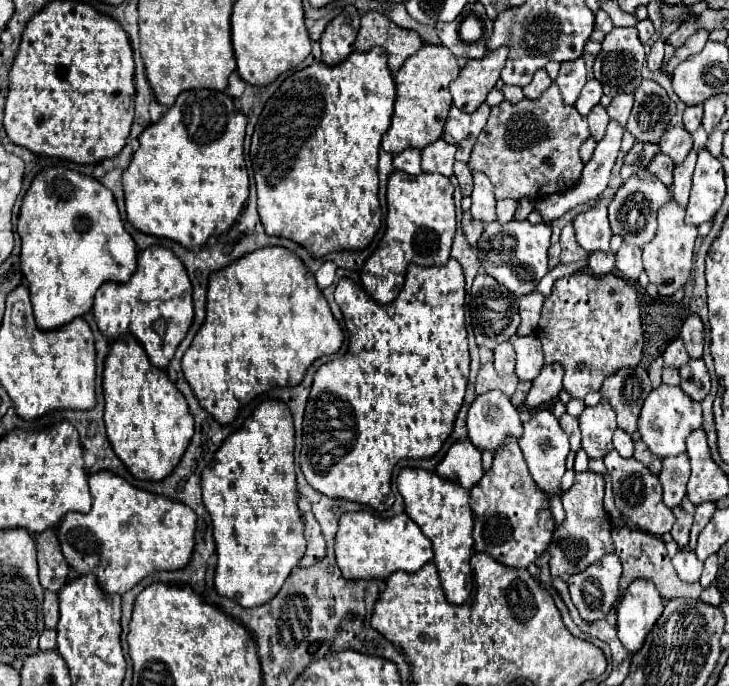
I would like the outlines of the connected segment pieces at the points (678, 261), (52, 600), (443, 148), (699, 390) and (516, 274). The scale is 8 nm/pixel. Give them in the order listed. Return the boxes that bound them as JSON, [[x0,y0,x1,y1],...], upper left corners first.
[[642,197,698,295],[44,591,58,629],[422,139,456,177],[680,359,710,401],[478,221,550,297]]

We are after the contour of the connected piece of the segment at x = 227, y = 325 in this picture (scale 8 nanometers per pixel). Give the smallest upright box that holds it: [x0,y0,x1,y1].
[182,247,344,425]

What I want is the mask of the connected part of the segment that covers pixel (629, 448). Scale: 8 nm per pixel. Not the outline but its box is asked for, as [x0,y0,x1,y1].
[614,429,634,457]

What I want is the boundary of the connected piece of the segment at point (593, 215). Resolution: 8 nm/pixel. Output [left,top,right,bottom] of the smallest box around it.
[574,199,610,253]

